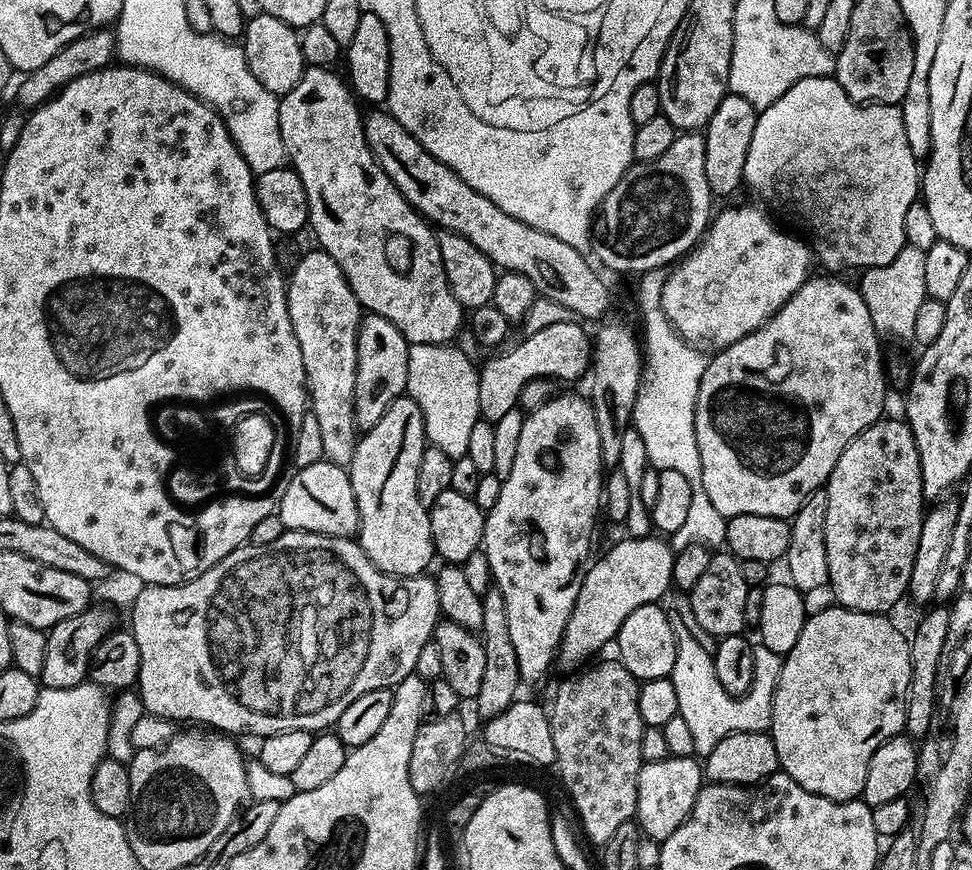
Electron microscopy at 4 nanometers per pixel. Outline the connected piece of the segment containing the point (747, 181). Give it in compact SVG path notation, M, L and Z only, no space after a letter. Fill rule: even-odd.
M819 76L818 78L802 78L802 82L794 82L778 102L774 102L769 108L763 109L756 117L754 126L754 138L750 138L750 150L746 154L746 166L744 167L744 184L756 196L776 204L780 196L800 215L802 223L808 227L812 235L810 247L815 259L820 260L828 268L857 268L863 270L874 266L886 266L886 262L894 262L898 254L906 247L904 243L904 231L902 226L906 222L906 210L910 210L912 204L917 203L922 192L922 168L910 154L910 145L906 142L906 129L902 127L902 110L899 104L858 104L851 100L842 90L842 86L832 76Z

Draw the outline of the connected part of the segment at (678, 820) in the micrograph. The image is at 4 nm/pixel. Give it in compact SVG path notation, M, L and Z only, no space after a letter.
M667 756L662 762L644 763L638 774L635 819L647 839L663 842L686 822L706 777L696 756Z

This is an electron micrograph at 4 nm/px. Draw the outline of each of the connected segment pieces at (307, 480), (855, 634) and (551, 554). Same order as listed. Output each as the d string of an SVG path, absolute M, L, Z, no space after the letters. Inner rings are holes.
M323 459L314 462L314 466L296 468L291 482L286 486L278 515L288 530L317 532L323 536L355 537L360 526L360 515L347 467Z
M839 606L831 607L824 608L821 612L813 611L809 615L808 621L802 626L802 634L798 634L798 642L794 642L794 650L790 650L788 655L783 657L784 665L778 678L778 690L774 694L770 735L774 742L774 750L778 750L780 768L787 776L794 778L794 782L798 782L798 786L831 800L854 800L864 791L866 770L870 770L870 758L874 758L874 750L878 750L878 746L882 746L882 742L886 742L891 736L898 736L904 732L912 659L908 649L909 637L905 633L903 636L887 620L889 618L887 615L874 612L856 612L852 608Z
M564 392L538 405L525 418L516 436L516 453L512 456L508 474L503 477L498 502L486 512L482 541L494 586L506 602L510 642L514 642L520 663L520 679L525 685L546 679L552 660L554 664L557 659L566 622L570 622L574 602L578 602L578 590L582 590L584 574L593 555L592 531L596 528L596 515L599 517L602 512L605 479L602 446L598 446L598 422L594 422L592 402L587 395L575 396L572 392ZM547 452L556 452L556 460L560 463L557 468L544 465Z

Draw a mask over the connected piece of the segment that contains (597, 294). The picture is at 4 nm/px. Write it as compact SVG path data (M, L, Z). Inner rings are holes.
M386 110L372 111L374 112L369 116L367 113L363 117L366 142L378 162L378 166L382 166L382 170L391 178L397 190L408 199L408 203L425 220L431 222L437 229L462 234L462 238L466 238L466 242L478 246L478 250L482 250L482 254L486 254L486 258L490 258L490 262L495 264L497 269L517 272L530 278L530 282L534 282L537 293L543 299L562 306L573 317L584 322L596 319L599 321L604 318L599 318L599 316L607 314L608 307L612 304L612 296L608 293L607 282L592 269L593 261L591 259L588 261L581 249L566 246L566 242L562 242L562 238L554 238L554 234L534 230L534 226L526 226L526 222L518 222L518 218L510 218L510 214L506 214L506 210L494 206L494 202L490 202L490 198L486 198L486 194L478 194L478 190L474 190L474 186L466 186L466 182L462 182L462 178L458 178L458 174L454 174L450 170L450 166L435 160L421 146L418 138L414 138L414 134L410 134L410 130L406 130L389 112Z

